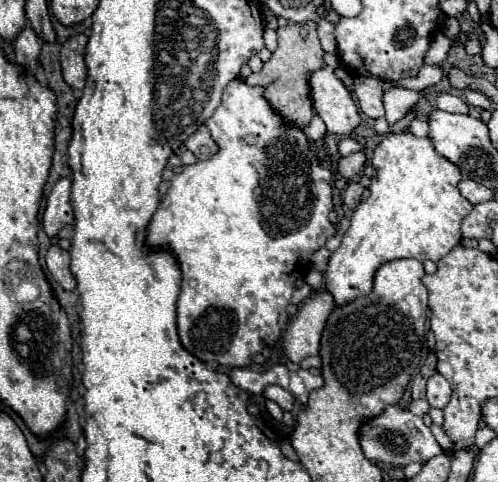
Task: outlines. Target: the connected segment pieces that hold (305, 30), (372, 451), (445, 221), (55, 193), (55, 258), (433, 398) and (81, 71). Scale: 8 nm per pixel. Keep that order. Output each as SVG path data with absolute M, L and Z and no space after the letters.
M313 21L291 23L287 27L279 27L277 35L279 35L279 45L273 51L271 59L263 65L263 69L259 73L251 73L245 83L261 85L265 89L263 97L269 101L271 109L275 109L279 113L283 123L305 129L307 123L315 115L315 111L311 107L311 99L309 99L307 73L323 67L323 49L317 39L317 27Z
M387 407L387 411L383 415L367 421L367 425L363 425L363 429L361 429L361 447L363 447L363 453L365 453L367 459L371 459L375 463L389 463L389 465L407 465L411 461L427 463L431 457L443 453L443 449L439 447L439 443L435 441L433 433L429 431L429 427L423 423L421 417L413 415L411 411L403 411L403 409L393 411L393 407Z
M411 131L389 133L375 147L371 163L373 163L375 175L371 177L369 197L357 205L351 217L351 225L343 235L341 247L335 253L331 253L331 259L327 265L325 287L327 291L333 293L335 305L343 305L347 301L353 301L355 297L367 295L371 291L373 275L377 267L381 267L387 261L413 257L419 261L429 259L437 263L441 257L445 257L453 249L453 245L459 243L461 221L473 209L473 205L459 193L459 181L461 181L459 167L453 165L449 159L437 155L431 137L415 137Z
M61 179L55 183L51 195L47 197L47 205L45 205L45 213L43 213L43 229L45 229L47 237L55 237L59 233L59 229L73 223L69 193L71 193L71 181Z
M51 245L51 249L47 251L47 269L53 275L53 279L65 289L65 291L75 291L77 283L69 271L69 253L63 251L59 245Z
M439 373L431 375L429 381L427 381L427 401L431 407L437 407L437 409L443 409L449 399L451 399L451 385L447 383L447 379Z
M77 35L73 39L69 39L63 47L61 47L61 69L63 69L63 79L69 87L73 87L75 91L81 91L85 87L85 79L87 79L87 69L85 69L85 37Z

